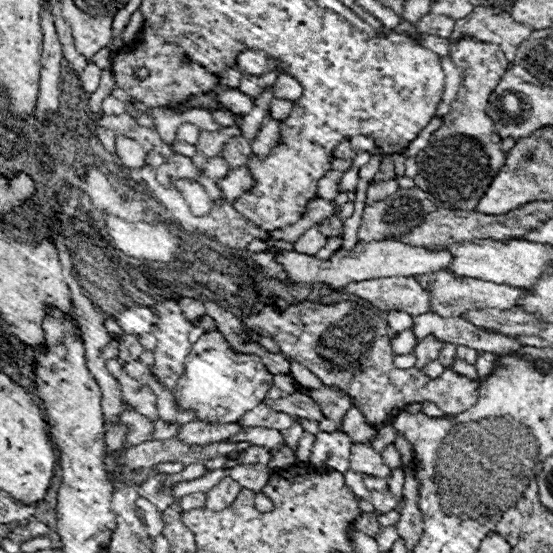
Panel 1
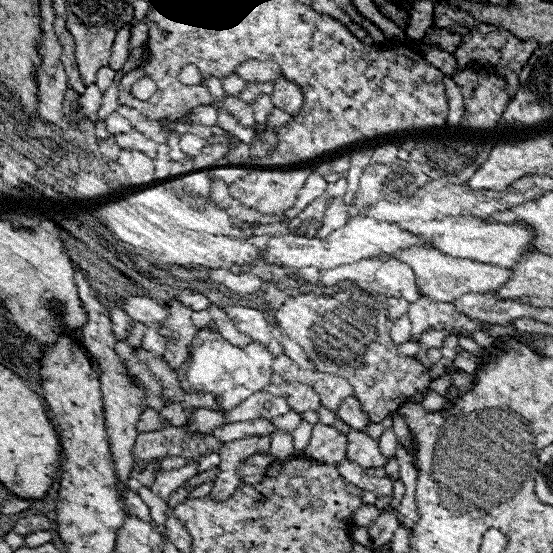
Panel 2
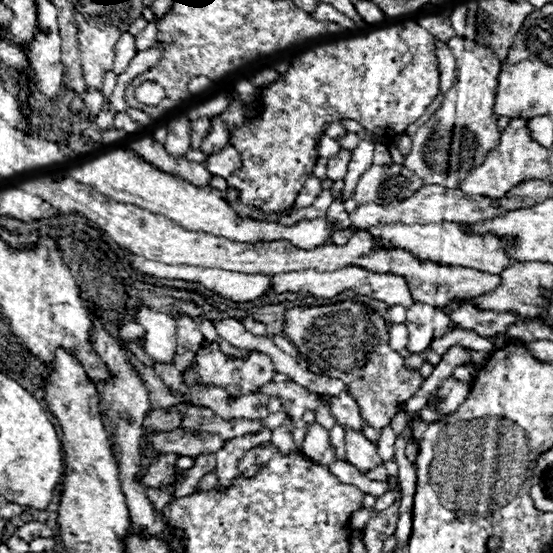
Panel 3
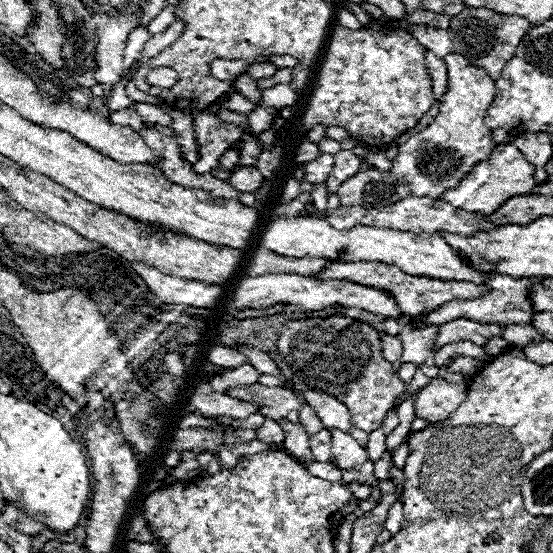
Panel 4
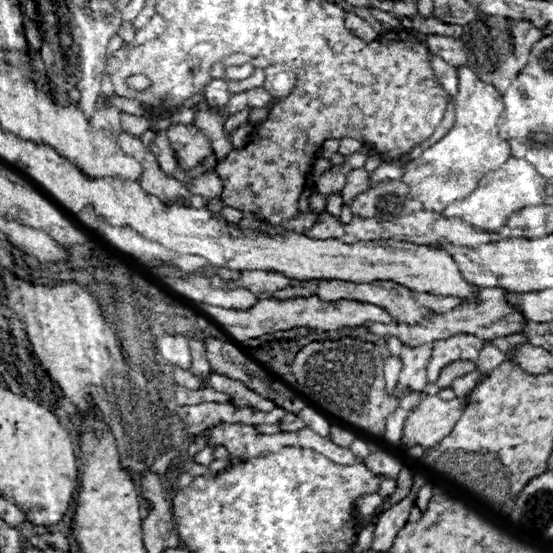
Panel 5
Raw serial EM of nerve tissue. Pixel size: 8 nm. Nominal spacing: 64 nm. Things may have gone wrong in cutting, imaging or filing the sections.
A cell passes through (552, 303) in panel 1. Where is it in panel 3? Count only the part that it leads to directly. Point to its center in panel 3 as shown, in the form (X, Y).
(523, 288)

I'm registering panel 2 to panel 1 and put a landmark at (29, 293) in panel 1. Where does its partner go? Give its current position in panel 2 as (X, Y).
(26, 268)

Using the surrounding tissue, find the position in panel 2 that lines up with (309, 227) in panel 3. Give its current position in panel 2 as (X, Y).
(311, 220)

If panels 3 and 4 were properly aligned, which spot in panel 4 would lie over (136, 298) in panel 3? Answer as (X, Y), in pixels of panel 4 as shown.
(163, 322)

